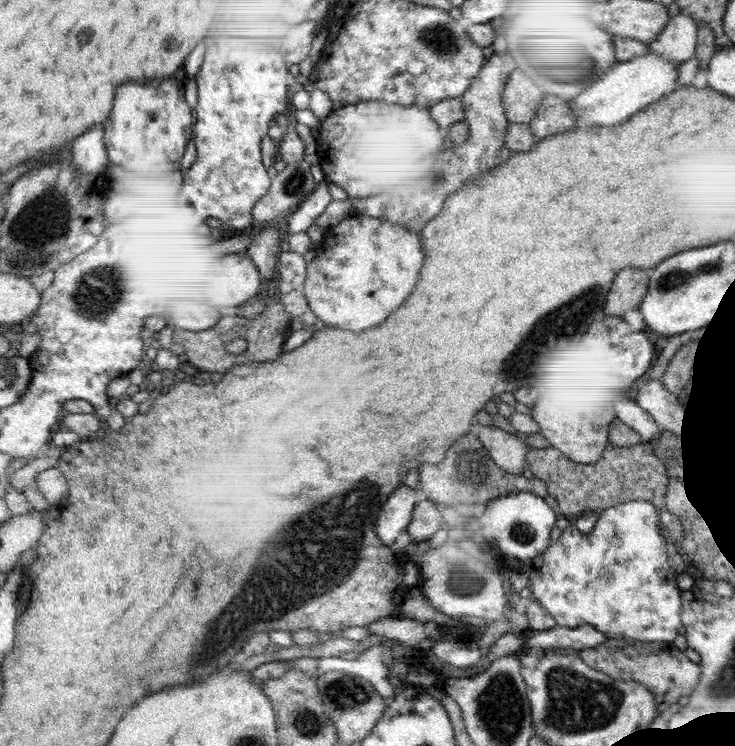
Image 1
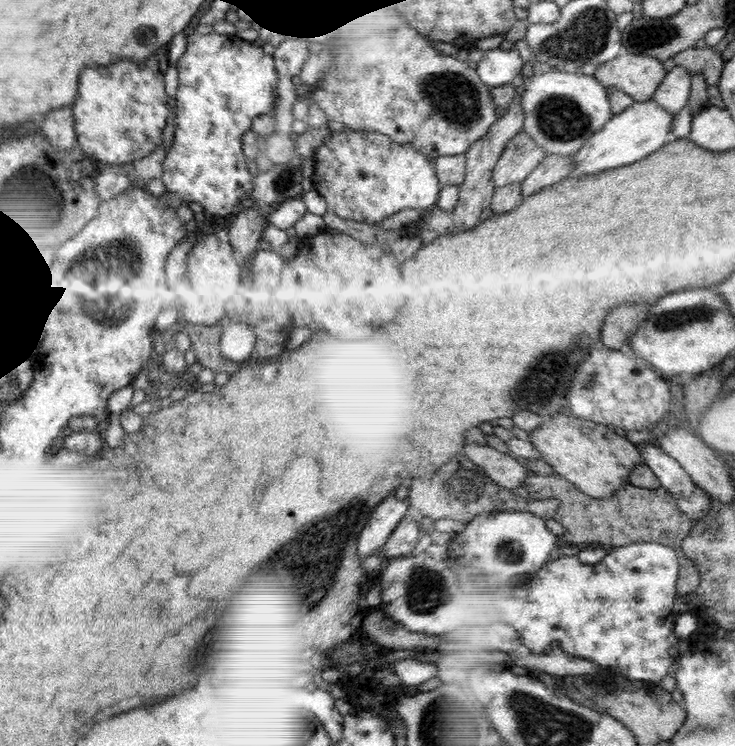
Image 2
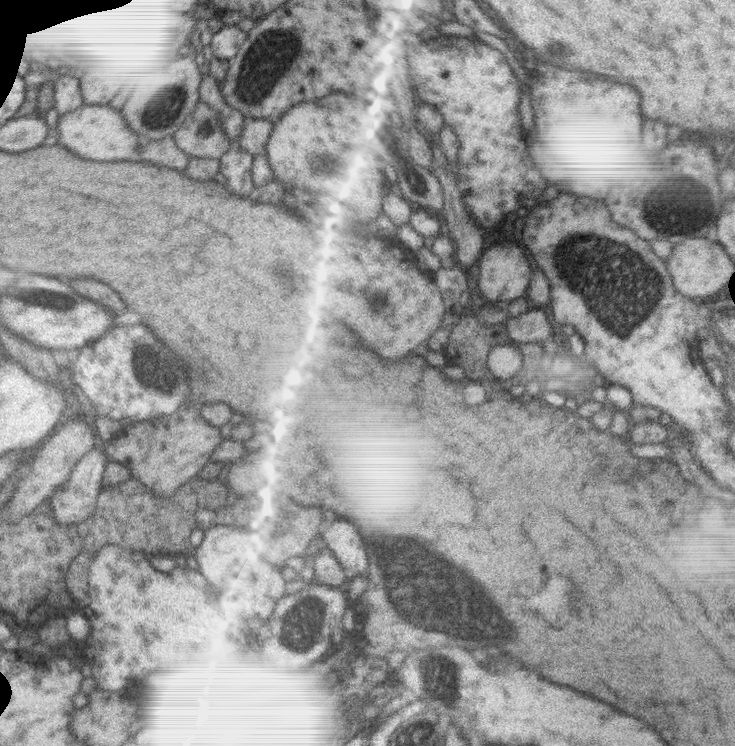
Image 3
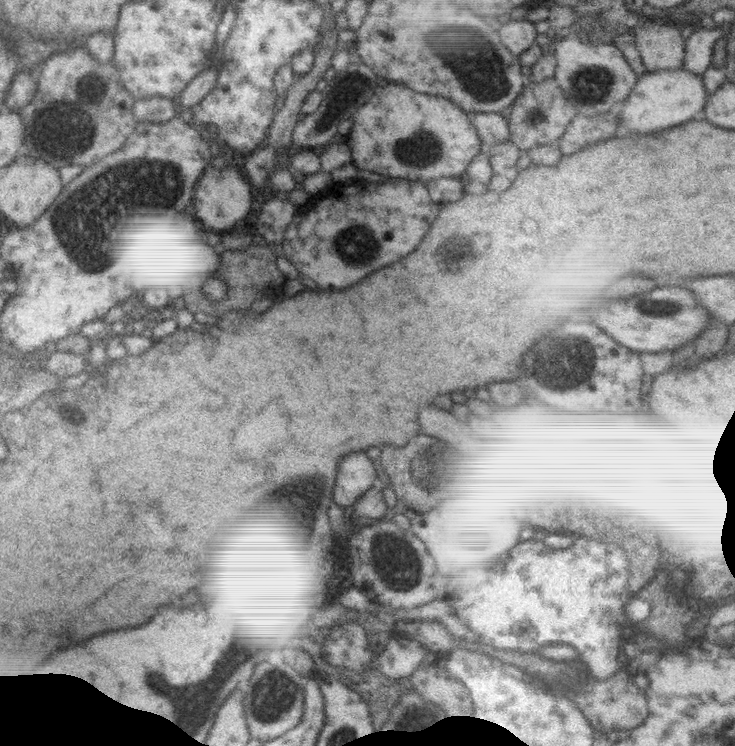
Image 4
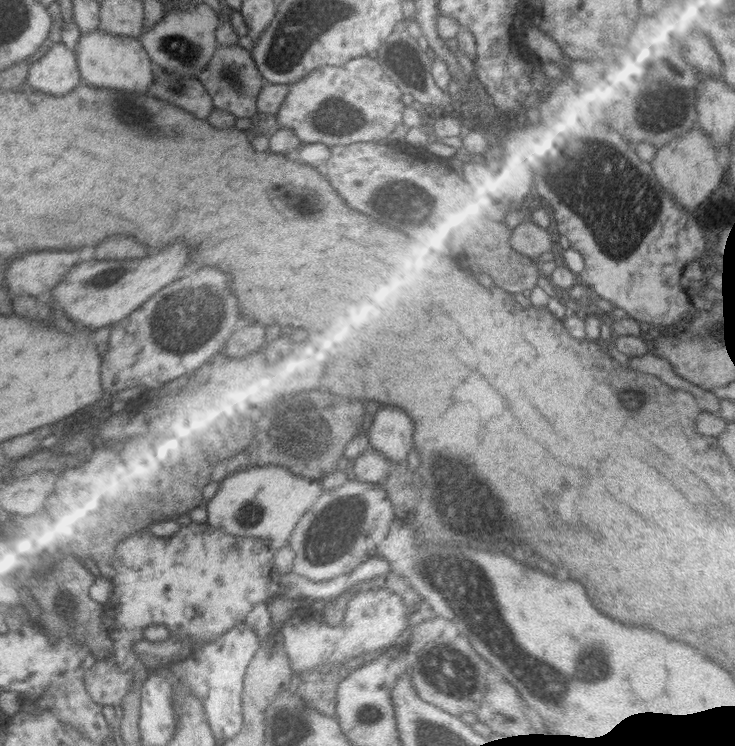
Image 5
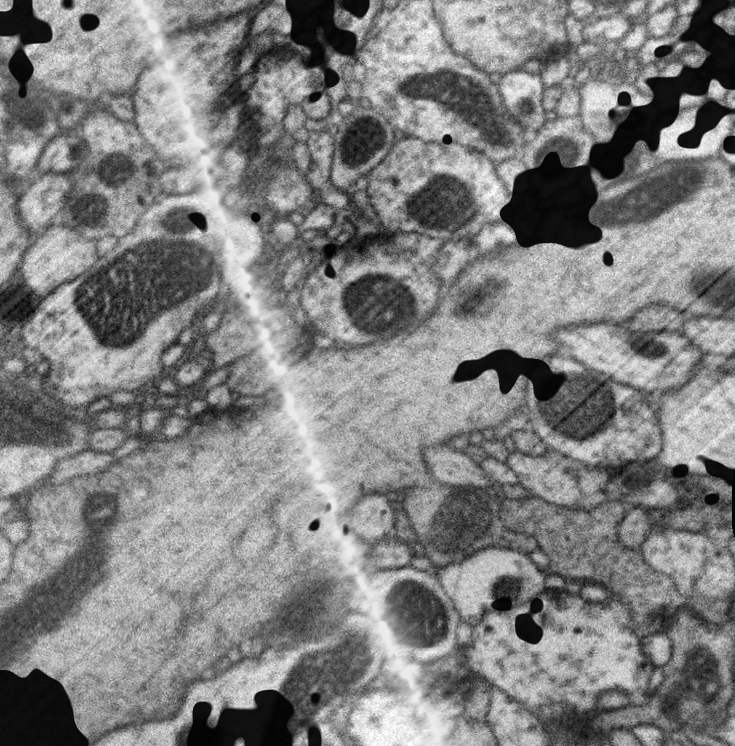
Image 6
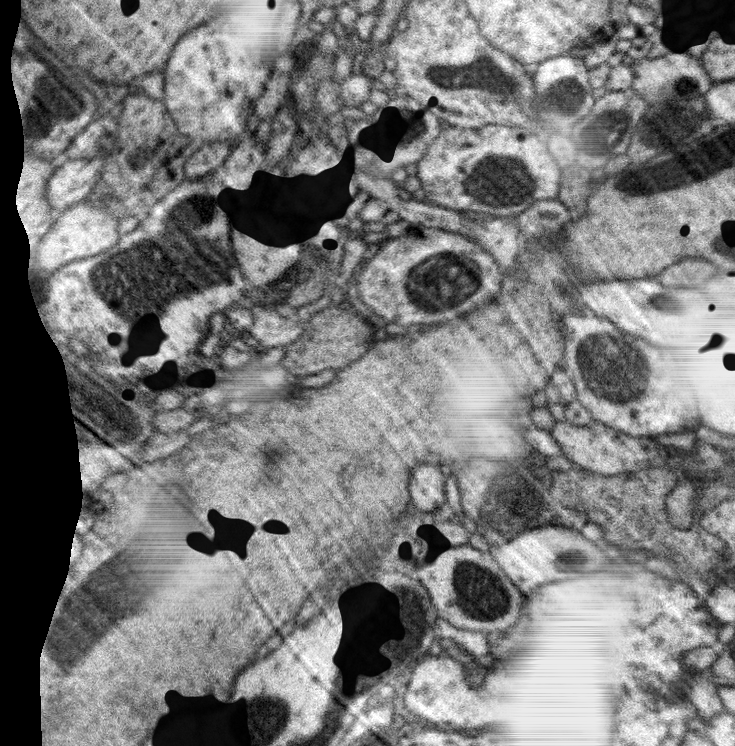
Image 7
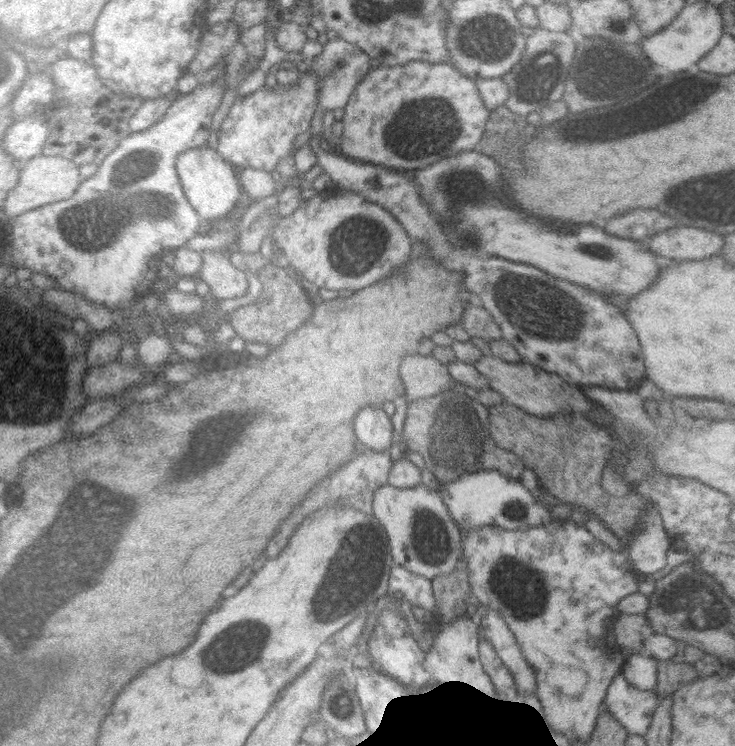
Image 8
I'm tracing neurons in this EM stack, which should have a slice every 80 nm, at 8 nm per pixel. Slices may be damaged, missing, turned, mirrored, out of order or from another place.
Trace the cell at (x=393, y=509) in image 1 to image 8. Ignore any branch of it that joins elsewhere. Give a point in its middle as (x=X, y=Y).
(x=372, y=429)

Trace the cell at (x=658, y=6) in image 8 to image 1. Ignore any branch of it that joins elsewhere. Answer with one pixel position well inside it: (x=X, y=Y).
(x=625, y=17)

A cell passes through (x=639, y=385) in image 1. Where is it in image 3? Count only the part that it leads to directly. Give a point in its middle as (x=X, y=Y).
(x=56, y=460)

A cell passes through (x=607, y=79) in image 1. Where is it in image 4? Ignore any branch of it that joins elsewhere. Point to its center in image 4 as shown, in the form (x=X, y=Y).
(x=661, y=100)

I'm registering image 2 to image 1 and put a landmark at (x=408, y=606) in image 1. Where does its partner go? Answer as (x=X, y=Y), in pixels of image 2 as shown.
(x=367, y=627)

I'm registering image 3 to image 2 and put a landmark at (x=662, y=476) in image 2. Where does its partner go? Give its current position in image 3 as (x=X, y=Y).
(x=100, y=468)

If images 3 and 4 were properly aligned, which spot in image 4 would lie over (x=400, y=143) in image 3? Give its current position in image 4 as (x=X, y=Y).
(x=330, y=98)

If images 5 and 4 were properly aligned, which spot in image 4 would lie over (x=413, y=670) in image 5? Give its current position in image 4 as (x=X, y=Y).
(x=303, y=699)

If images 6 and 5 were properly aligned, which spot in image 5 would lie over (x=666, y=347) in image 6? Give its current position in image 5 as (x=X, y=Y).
(x=102, y=275)

